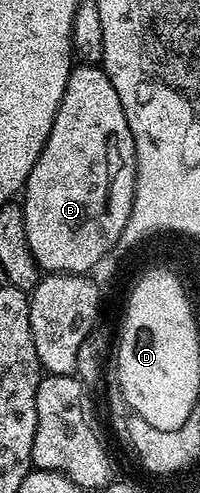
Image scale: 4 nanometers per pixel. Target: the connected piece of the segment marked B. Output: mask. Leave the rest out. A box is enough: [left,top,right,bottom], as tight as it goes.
[23,63,137,274]

